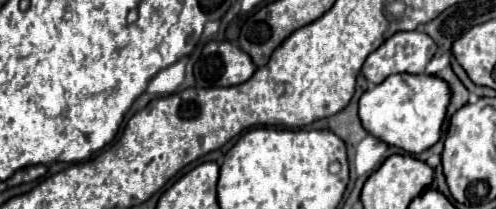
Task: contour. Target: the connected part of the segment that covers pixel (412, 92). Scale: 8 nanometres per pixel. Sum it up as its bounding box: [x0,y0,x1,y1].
[358,74,452,154]

